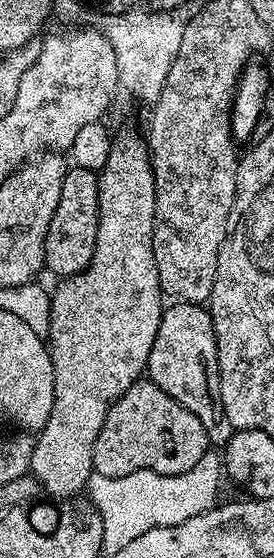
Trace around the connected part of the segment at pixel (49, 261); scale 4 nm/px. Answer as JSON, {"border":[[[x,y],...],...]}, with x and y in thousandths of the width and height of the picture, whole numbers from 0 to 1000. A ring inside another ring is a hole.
{"border":[[[248,299],[237,328],[223,332],[223,357],[179,412],[164,412],[164,455],[157,471],[168,486],[204,487],[204,496],[263,495],[303,487],[339,462],[354,430],[354,391],[361,389],[361,319],[350,310],[307,301]]]}

